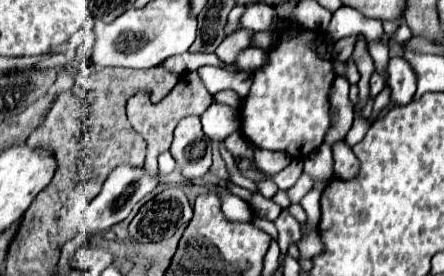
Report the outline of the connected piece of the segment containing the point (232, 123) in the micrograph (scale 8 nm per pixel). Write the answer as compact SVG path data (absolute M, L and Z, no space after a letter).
M213 103L201 115L201 123L203 123L203 131L213 141L223 141L233 131L239 129L239 111L235 107L223 105L223 103Z

